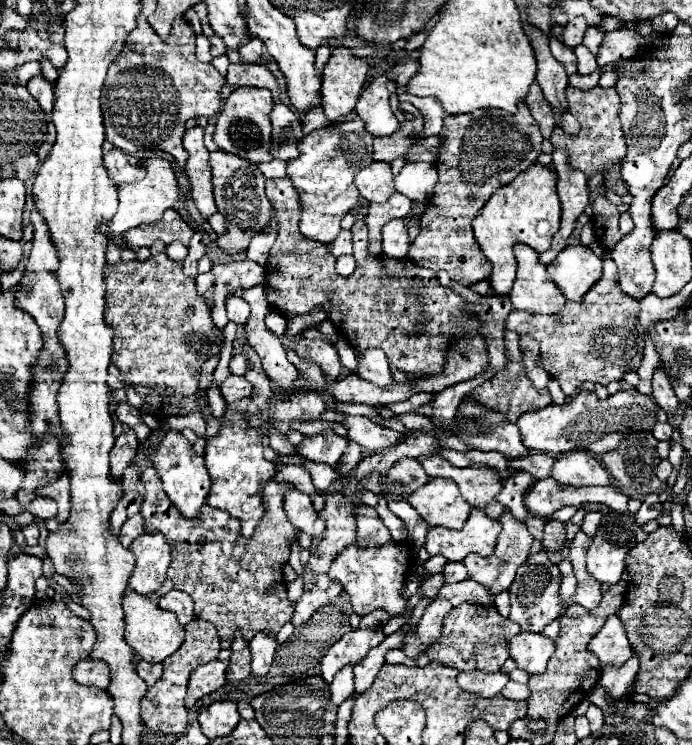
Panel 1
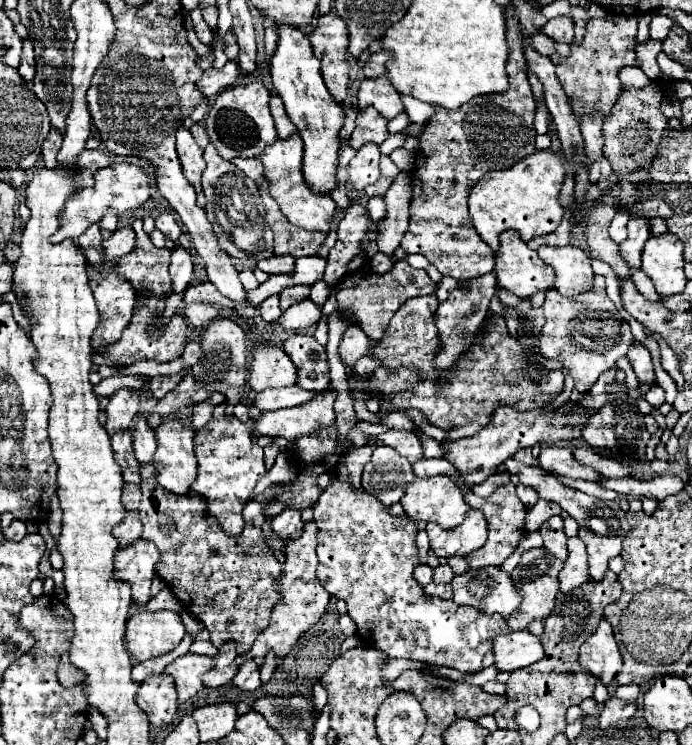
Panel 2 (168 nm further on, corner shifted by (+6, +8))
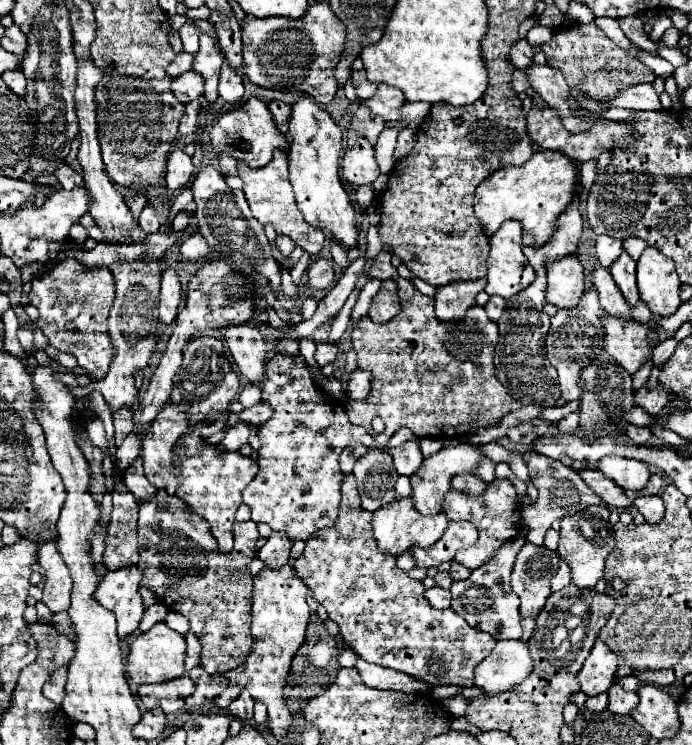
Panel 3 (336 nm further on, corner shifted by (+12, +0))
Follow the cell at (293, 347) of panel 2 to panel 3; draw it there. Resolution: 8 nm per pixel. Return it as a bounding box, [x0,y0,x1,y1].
[242,355,374,541]

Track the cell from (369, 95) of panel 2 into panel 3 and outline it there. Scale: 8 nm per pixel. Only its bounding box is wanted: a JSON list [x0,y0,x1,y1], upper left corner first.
[362,83,404,123]

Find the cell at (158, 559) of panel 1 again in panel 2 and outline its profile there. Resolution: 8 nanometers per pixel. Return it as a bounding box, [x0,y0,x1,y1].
[114,539,160,605]

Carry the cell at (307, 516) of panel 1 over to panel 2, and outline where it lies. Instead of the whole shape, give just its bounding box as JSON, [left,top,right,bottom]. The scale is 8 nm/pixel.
[272,511,304,541]

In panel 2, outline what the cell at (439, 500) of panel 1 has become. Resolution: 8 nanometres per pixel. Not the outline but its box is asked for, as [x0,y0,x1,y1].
[400,475,470,529]

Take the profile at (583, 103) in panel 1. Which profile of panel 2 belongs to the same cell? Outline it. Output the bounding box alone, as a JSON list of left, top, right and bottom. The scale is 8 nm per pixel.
[556,15,638,115]

